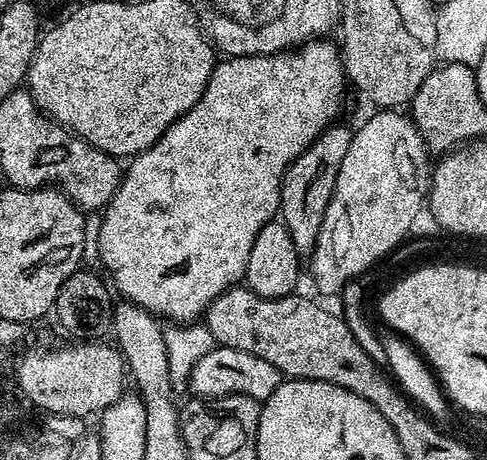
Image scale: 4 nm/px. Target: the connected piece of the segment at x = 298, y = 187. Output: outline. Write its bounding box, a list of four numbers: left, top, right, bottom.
[280,126,351,254]

